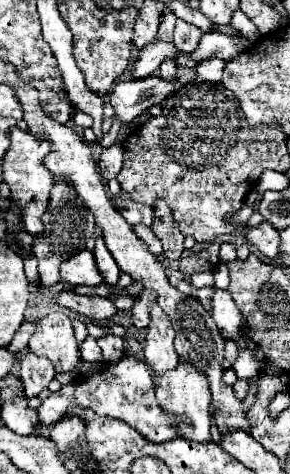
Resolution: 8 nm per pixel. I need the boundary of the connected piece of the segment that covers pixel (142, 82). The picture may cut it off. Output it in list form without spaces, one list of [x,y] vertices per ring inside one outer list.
[[[156,75],[146,79],[118,81],[110,93],[110,105],[122,123],[130,123],[152,105],[162,103],[174,91],[176,79],[162,79]]]

